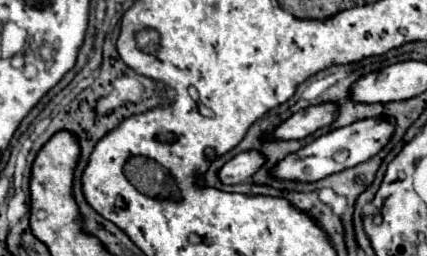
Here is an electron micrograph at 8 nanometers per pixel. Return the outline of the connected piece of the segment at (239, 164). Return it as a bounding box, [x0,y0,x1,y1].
[219,149,267,185]

